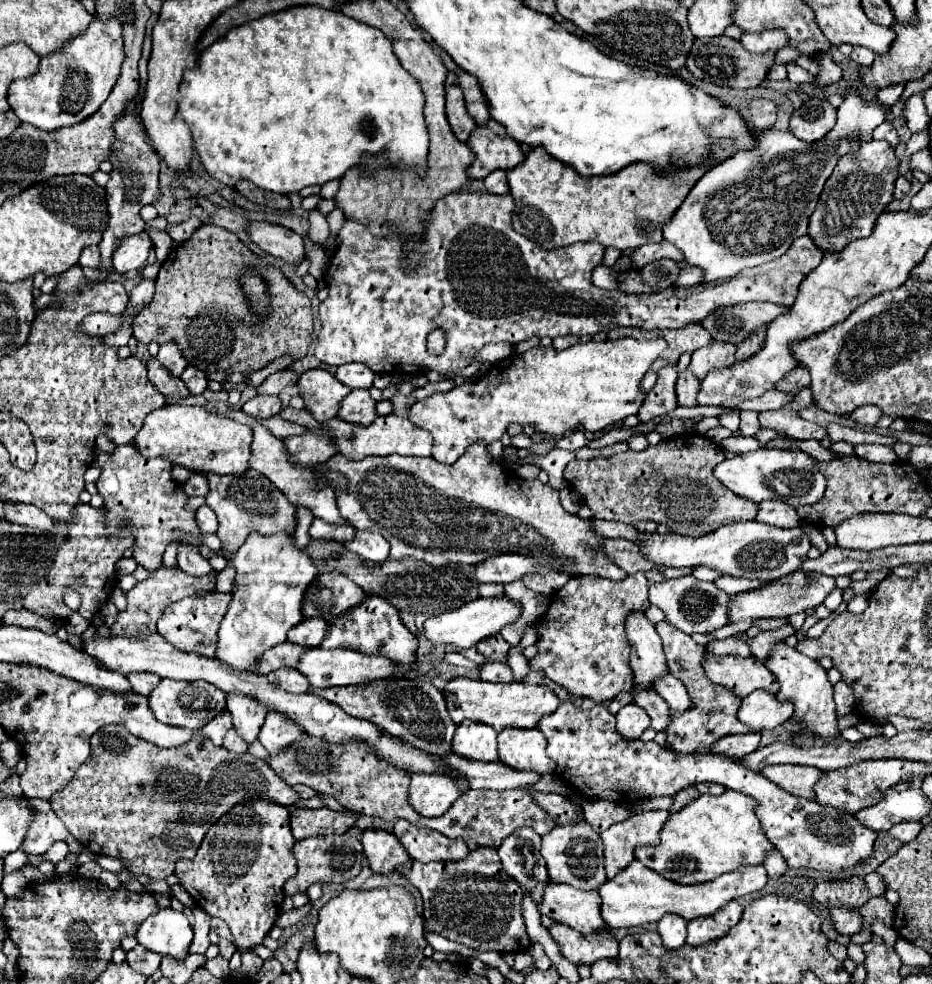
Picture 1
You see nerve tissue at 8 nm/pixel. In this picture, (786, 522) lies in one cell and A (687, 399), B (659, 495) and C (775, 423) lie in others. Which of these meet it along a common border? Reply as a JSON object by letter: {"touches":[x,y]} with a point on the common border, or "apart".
{"A":"apart","B":{"touches":[757,511]},"C":"apart"}

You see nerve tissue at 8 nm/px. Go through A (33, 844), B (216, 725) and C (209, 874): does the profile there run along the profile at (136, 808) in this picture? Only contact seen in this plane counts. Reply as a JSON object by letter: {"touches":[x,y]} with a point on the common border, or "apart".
{"A":{"touches":[65,826]},"B":{"touches":[209,739]},"C":{"touches":[219,819]}}

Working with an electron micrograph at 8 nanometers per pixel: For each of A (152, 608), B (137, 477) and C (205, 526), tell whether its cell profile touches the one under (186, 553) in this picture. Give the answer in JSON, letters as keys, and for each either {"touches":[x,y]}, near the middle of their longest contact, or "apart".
{"A":{"touches":[194,574]},"B":{"touches":[188,545]},"C":"apart"}

